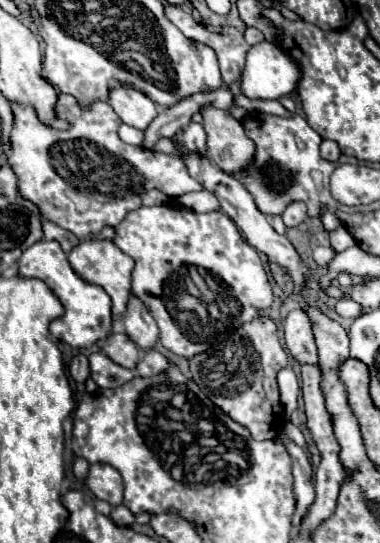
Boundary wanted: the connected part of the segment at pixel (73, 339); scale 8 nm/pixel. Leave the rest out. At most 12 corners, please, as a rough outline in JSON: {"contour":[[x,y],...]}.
{"contour":[[57,242],[19,258],[19,274],[41,278],[65,314],[51,334],[89,348],[111,334],[109,294],[89,284]]}

